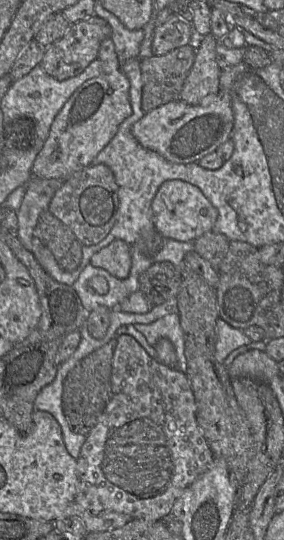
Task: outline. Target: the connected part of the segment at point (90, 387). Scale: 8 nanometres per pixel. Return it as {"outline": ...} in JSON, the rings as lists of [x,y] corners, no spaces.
{"outline":[[[176,298],[152,306],[146,313],[129,313],[119,309],[109,312],[109,327],[102,339],[93,338],[85,324],[80,329],[81,340],[74,353],[59,365],[54,380],[42,388],[35,399],[35,410],[51,413],[62,428],[66,447],[78,459],[87,435],[95,427],[111,396],[109,385],[110,361],[117,344],[116,330],[127,324],[150,324],[168,314],[178,313]]]}

